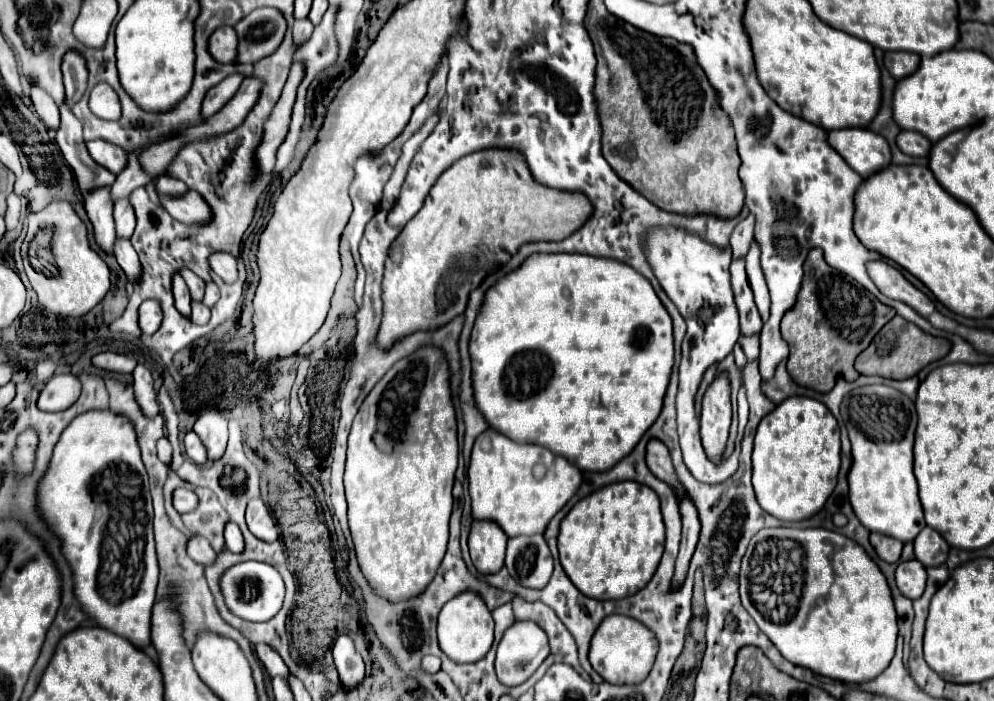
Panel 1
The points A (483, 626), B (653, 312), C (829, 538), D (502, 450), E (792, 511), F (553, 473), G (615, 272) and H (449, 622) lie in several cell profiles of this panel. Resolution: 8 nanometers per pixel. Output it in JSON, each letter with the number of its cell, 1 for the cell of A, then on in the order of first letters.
{"A":1,"B":2,"C":3,"D":4,"E":5,"F":4,"G":2,"H":1}

